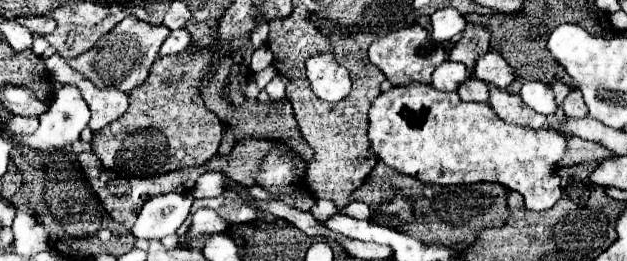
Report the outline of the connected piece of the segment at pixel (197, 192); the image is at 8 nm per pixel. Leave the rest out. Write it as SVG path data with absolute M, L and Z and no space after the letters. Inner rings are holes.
M218 171L206 172L206 175L200 175L192 195L196 199L204 199L204 197L218 197L224 191L223 174Z

